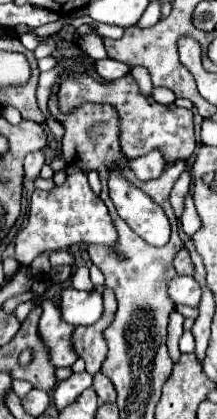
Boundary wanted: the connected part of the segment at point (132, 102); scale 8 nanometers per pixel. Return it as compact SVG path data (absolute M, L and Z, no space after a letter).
M79 73L79 77L73 77L73 79L67 77L61 81L61 89L57 97L59 97L59 109L63 109L65 113L73 111L85 101L111 105L117 111L119 143L127 157L141 157L157 147L165 155L167 163L175 163L177 159L191 157L197 147L197 141L193 135L193 113L177 105L161 105L153 97L143 97L131 75L125 75L123 79L113 81L111 85L101 85L93 81L89 75Z

